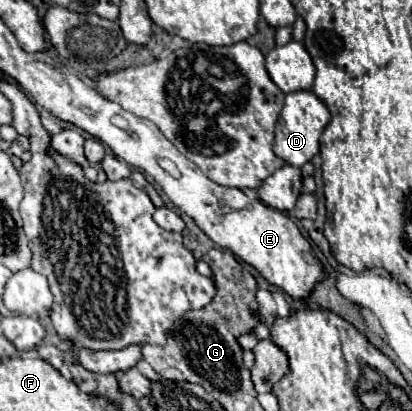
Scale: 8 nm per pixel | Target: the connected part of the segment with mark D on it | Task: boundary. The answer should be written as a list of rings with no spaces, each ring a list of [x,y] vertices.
[[[298,90],[286,94],[284,108],[280,112],[280,118],[276,122],[276,140],[274,140],[274,152],[292,166],[302,166],[312,156],[320,152],[320,136],[330,122],[330,110],[326,104],[312,92],[312,90]]]

